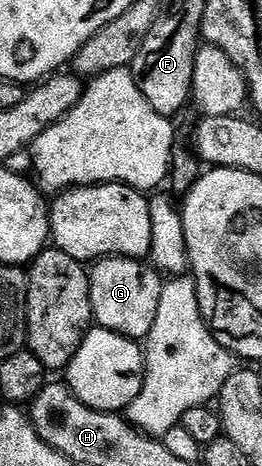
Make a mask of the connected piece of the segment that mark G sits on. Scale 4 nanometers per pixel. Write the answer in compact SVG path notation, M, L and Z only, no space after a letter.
M100 257L95 260L96 264L90 267L88 284L92 286L90 289L90 297L92 298L92 318L99 326L113 331L119 335L124 335L127 339L135 339L137 341L147 340L150 329L154 329L154 317L158 317L158 301L162 298L162 289L165 285L165 280L162 278L161 272L156 267L149 265L147 262L138 259L126 259L123 257Z

